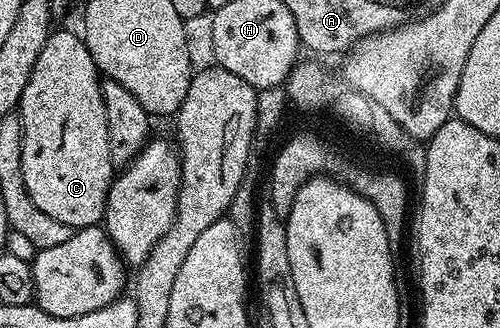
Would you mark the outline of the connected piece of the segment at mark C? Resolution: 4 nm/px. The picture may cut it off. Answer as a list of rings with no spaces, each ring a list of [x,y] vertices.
[[[60,29],[57,33],[55,30],[48,34],[42,52],[38,55],[38,63],[34,63],[34,71],[30,71],[26,91],[22,91],[18,106],[22,131],[24,132],[24,138],[22,139],[22,179],[26,179],[26,191],[30,191],[30,199],[34,199],[34,204],[42,211],[46,211],[46,215],[58,219],[58,223],[66,223],[73,231],[85,229],[91,225],[100,225],[103,222],[104,205],[108,201],[108,189],[112,186],[114,176],[114,166],[110,159],[110,139],[106,135],[106,107],[102,103],[101,80],[102,74],[96,68],[83,36],[79,32],[71,33],[68,29]]]

